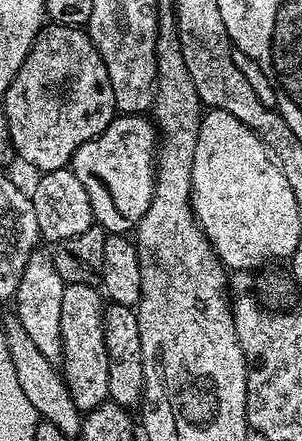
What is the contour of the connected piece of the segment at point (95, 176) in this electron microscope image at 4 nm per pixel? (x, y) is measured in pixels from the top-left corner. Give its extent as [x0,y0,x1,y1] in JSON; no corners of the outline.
[71,114,159,236]

